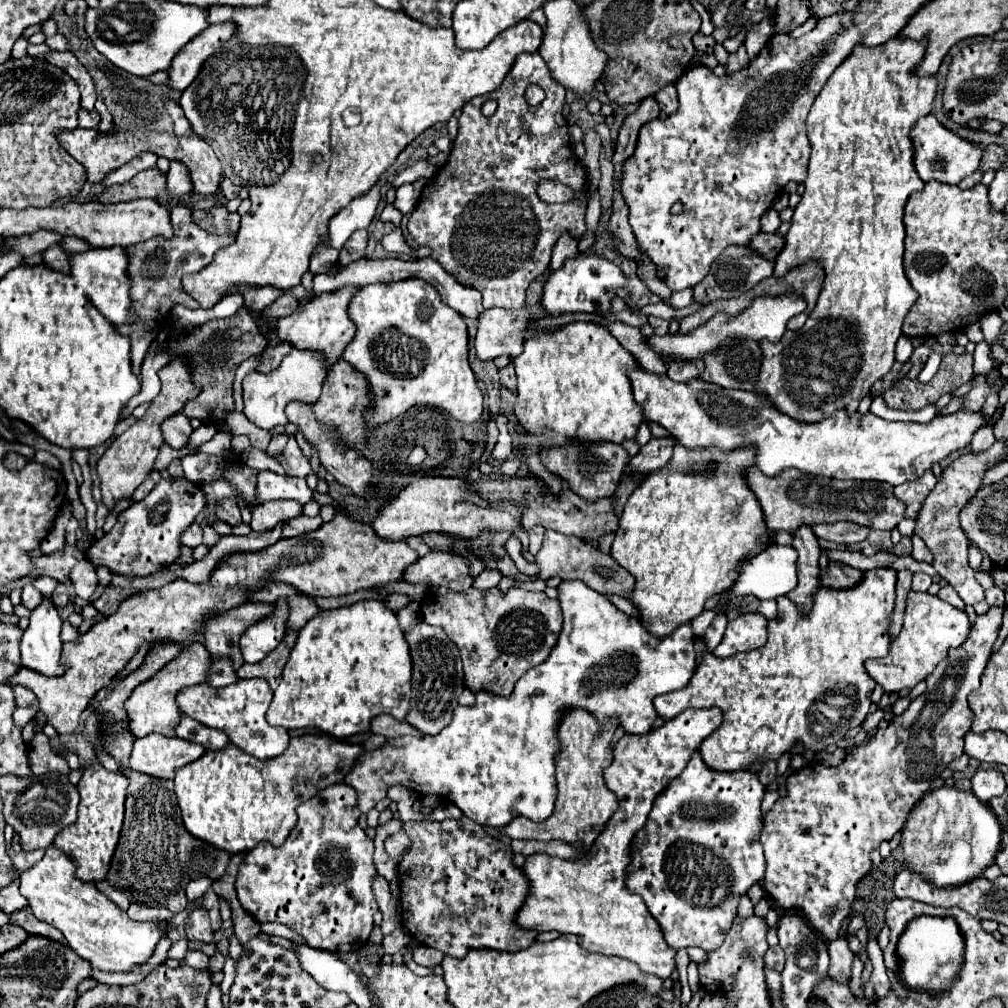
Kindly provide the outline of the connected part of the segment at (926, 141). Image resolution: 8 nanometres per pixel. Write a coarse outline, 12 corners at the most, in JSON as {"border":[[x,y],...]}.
{"border":[[932,112],[914,124],[914,166],[924,182],[958,184],[984,150]]}

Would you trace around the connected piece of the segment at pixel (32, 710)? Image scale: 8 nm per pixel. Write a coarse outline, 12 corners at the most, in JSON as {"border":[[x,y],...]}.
{"border":[[38,704],[16,708],[14,724],[24,728],[38,712]]}

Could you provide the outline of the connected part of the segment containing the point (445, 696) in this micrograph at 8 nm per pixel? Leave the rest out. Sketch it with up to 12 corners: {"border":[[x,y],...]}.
{"border":[[442,628],[406,632],[412,694],[406,722],[450,724],[464,688],[460,652]]}

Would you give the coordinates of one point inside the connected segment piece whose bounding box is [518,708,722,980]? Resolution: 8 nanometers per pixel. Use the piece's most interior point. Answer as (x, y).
(588, 897)

